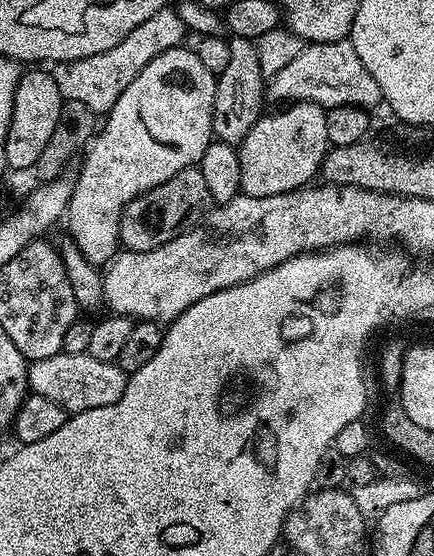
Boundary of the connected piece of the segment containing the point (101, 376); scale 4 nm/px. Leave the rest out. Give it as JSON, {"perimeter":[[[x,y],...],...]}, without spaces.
{"perimeter":[[[57,352],[52,358],[33,361],[29,365],[29,391],[36,396],[52,398],[60,406],[64,406],[67,413],[73,414],[92,410],[100,406],[112,406],[124,394],[128,374],[118,367],[117,363],[99,362],[86,354],[68,354]]]}

